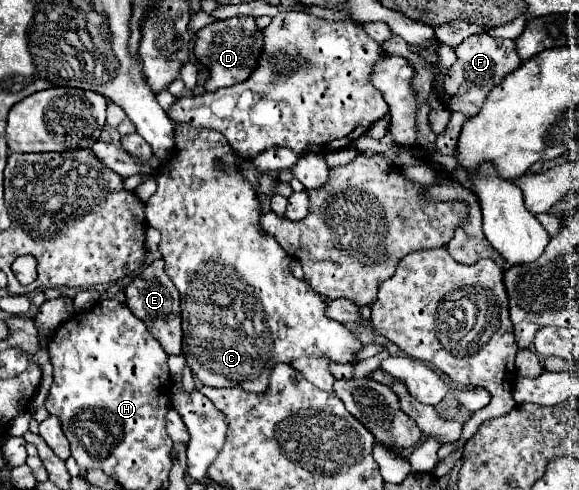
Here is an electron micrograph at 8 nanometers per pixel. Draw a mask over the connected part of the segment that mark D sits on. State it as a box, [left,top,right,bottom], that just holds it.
[194,16,264,92]

